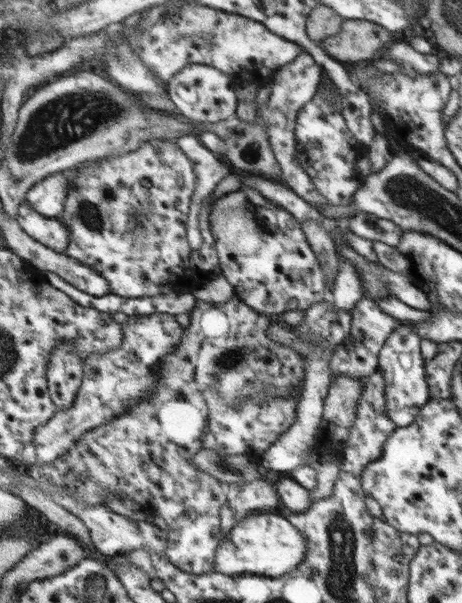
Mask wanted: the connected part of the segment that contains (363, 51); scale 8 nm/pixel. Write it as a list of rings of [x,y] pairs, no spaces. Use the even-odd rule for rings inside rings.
[[[359,19],[344,20],[335,35],[319,41],[328,57],[348,65],[371,62],[390,42],[390,31],[379,24]]]

